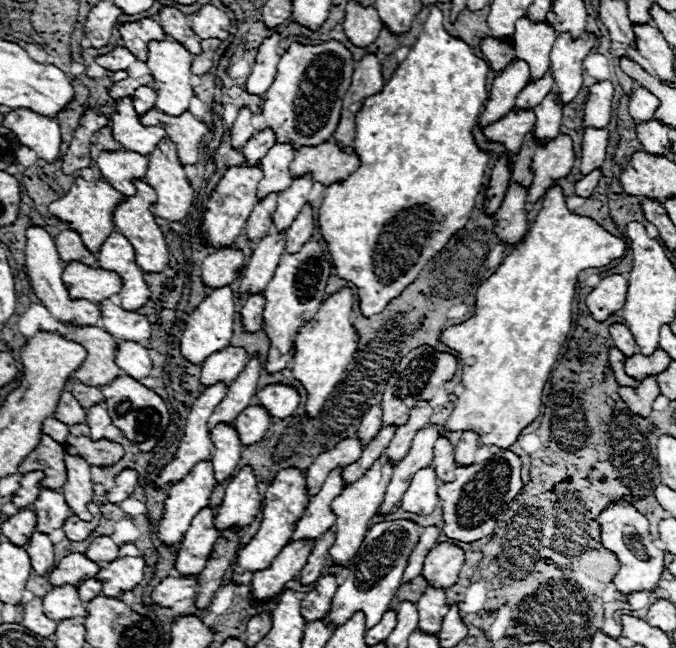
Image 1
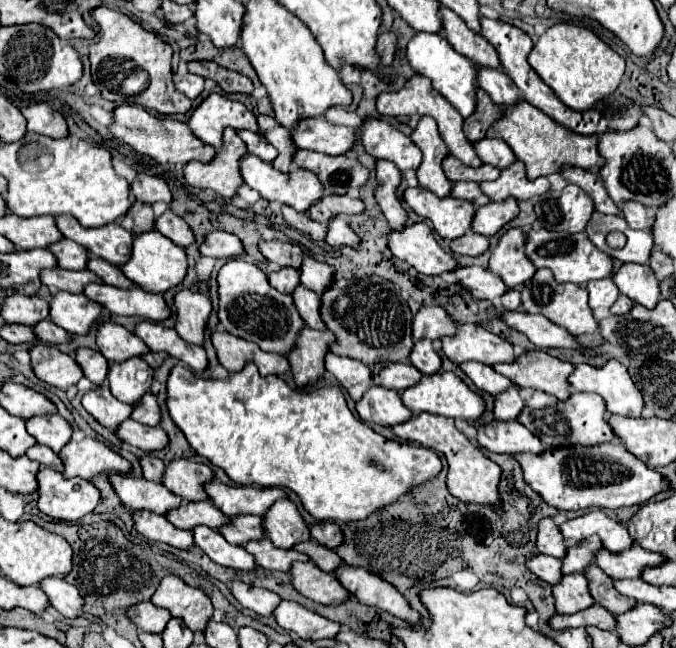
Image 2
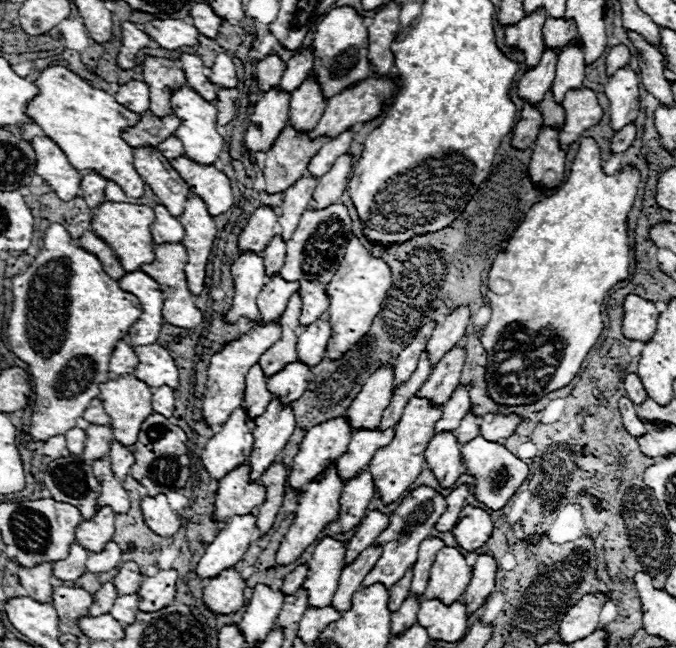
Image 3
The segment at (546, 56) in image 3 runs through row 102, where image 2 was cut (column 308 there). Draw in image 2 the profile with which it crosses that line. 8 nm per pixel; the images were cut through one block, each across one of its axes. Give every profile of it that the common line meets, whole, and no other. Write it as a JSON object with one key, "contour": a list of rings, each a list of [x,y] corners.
{"contour":[[[278,498],[278,502],[266,510],[262,516],[262,528],[264,536],[278,548],[292,548],[298,542],[310,540],[308,526],[288,498]]]}

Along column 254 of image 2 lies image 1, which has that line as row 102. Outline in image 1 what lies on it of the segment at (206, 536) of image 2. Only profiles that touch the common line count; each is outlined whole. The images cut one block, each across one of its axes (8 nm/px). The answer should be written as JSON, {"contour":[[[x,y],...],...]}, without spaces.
{"contour":[[[564,32],[556,38],[554,48],[550,52],[550,70],[554,74],[554,88],[560,92],[562,104],[572,102],[572,98],[580,92],[584,84],[582,62],[594,48],[594,42],[594,34],[572,38],[572,34]]]}

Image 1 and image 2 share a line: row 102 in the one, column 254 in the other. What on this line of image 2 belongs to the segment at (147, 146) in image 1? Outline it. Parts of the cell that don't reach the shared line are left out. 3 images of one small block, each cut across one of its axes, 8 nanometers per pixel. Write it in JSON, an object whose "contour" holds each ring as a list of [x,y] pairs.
{"contour":[[[210,94],[192,112],[188,126],[198,138],[202,138],[202,142],[216,148],[222,148],[224,128],[258,132],[256,116],[242,102],[230,100],[220,94]]]}

